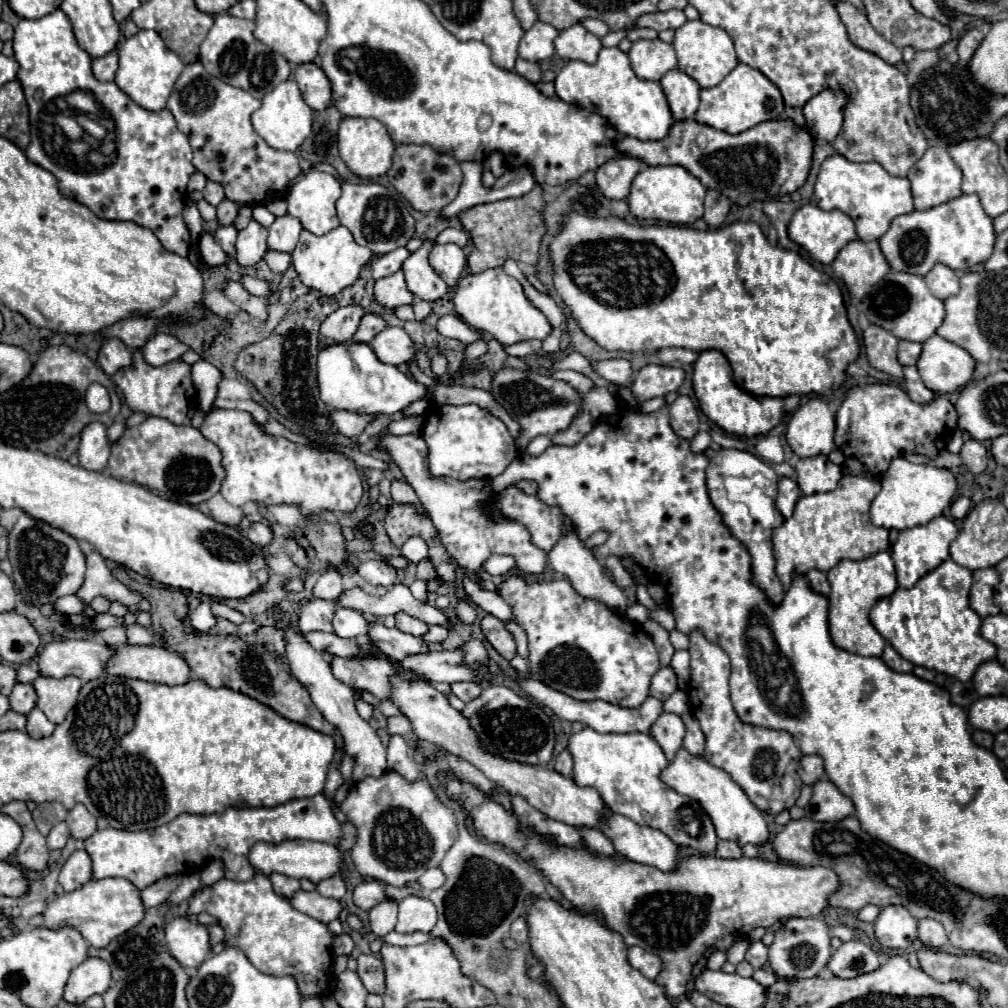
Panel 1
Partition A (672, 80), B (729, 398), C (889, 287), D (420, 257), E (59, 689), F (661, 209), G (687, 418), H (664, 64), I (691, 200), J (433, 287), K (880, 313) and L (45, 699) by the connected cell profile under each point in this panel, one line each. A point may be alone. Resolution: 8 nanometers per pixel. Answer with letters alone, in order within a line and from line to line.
A
B
C K
D J
E L
F I
G
H

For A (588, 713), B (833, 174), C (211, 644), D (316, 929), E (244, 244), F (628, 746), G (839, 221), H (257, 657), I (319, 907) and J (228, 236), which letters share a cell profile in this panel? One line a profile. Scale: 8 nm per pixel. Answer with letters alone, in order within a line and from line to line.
A
B
C H
D
E
F
G
I
J

